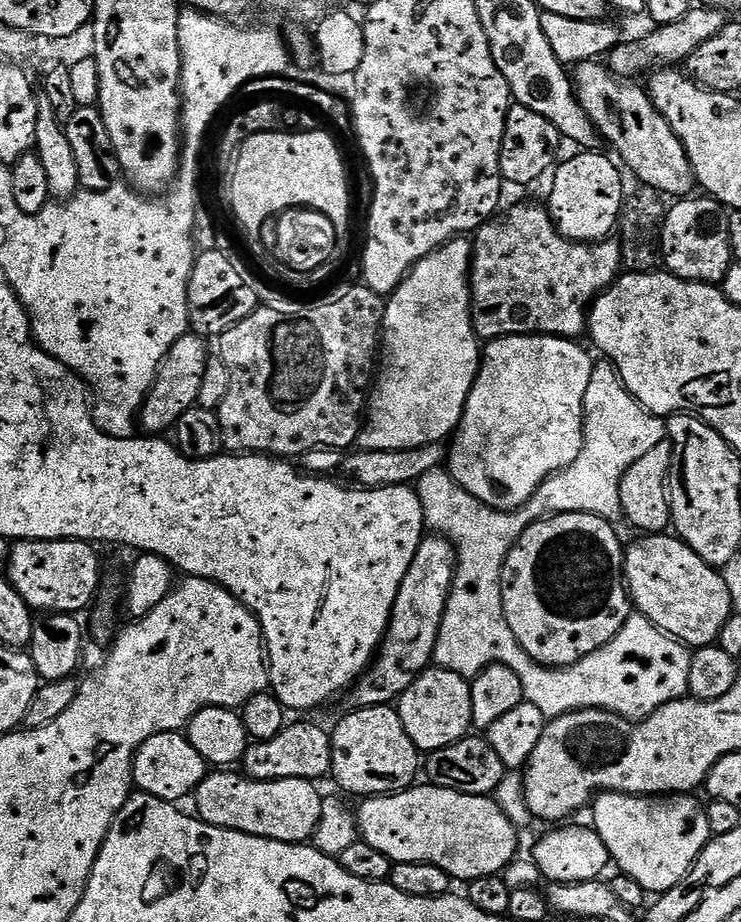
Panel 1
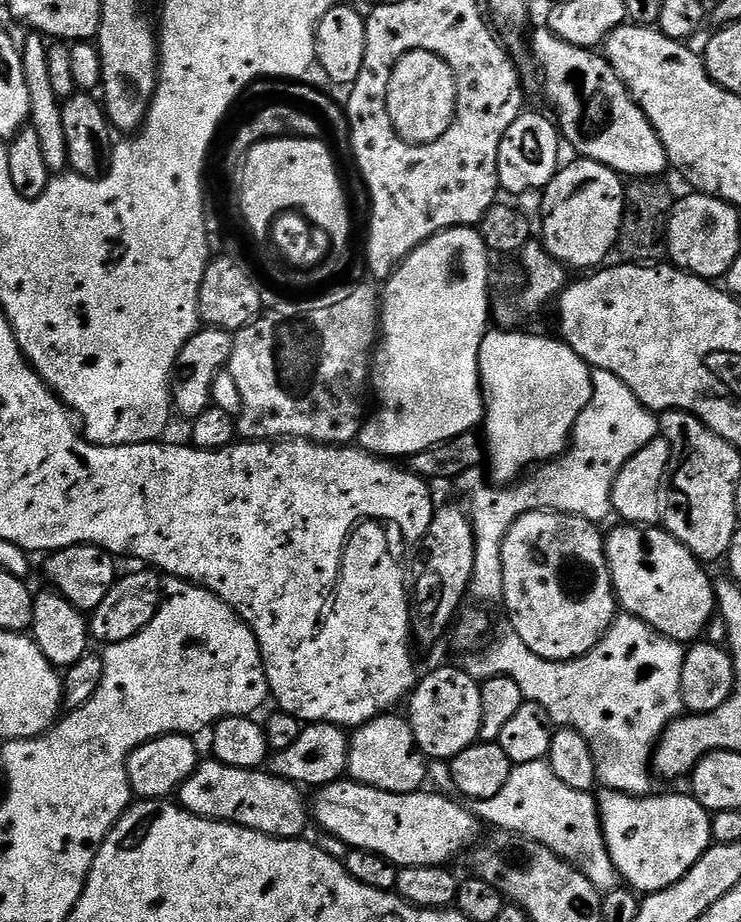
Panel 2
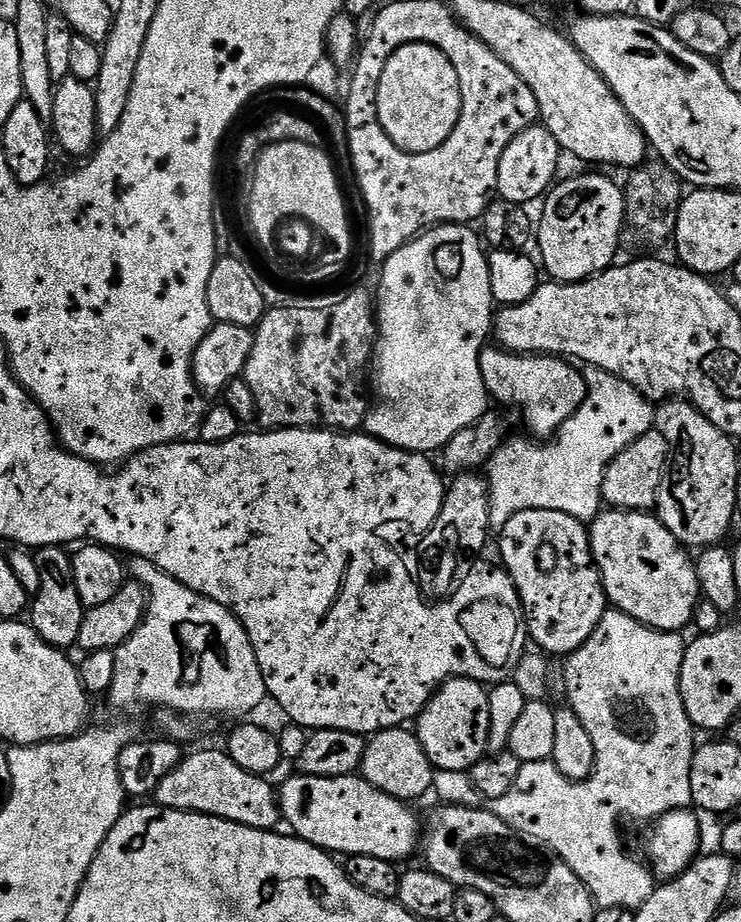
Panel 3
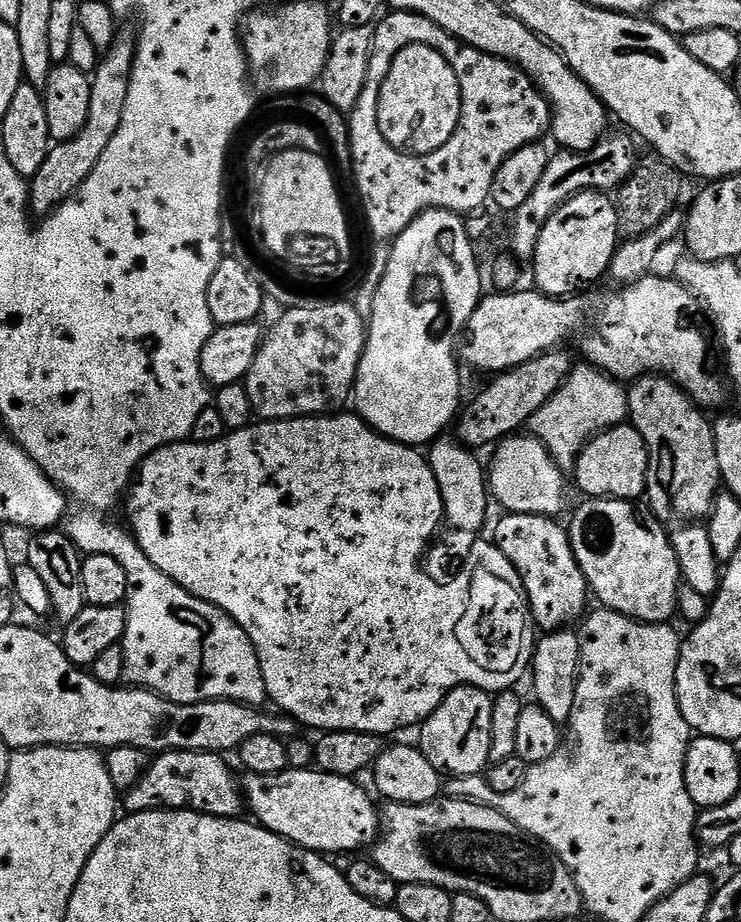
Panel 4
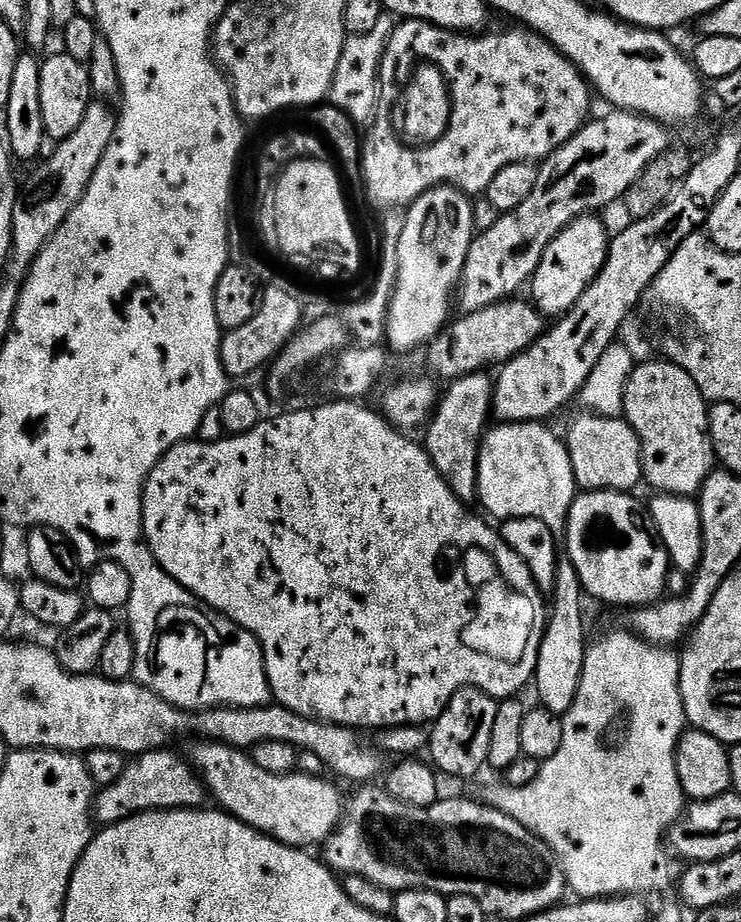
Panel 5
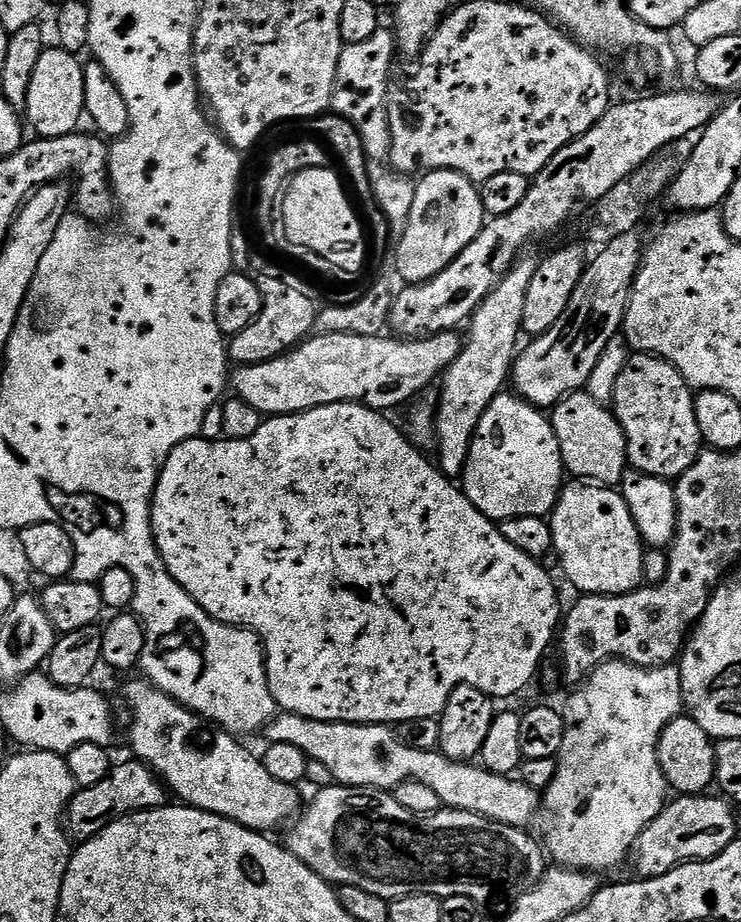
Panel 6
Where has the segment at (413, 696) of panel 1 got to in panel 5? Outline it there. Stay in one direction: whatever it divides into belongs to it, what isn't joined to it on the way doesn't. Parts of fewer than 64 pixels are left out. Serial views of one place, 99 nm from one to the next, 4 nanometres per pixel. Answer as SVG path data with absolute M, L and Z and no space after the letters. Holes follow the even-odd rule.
M459 688L450 698L446 710L437 720L432 721L428 734L427 755L432 755L431 763L437 773L448 776L476 776L485 771L490 754L490 734L494 731L494 718L498 718L498 701L477 688Z

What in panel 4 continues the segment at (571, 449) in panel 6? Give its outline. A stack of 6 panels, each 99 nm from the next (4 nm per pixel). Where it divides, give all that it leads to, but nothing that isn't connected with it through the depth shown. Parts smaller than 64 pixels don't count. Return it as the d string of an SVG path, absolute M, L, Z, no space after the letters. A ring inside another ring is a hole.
M631 423L596 433L576 457L576 484L588 498L639 501L648 486L648 447L642 434Z

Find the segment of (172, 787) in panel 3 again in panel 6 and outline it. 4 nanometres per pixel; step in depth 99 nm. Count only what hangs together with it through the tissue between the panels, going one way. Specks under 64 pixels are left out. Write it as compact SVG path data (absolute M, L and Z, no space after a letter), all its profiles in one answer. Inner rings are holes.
M128 758L125 764L117 763L112 773L98 782L98 786L77 791L68 804L66 828L77 841L83 842L106 830L110 822L118 822L118 818L129 816L132 812L149 812L151 808L165 807L169 800L170 793L164 781L147 764Z

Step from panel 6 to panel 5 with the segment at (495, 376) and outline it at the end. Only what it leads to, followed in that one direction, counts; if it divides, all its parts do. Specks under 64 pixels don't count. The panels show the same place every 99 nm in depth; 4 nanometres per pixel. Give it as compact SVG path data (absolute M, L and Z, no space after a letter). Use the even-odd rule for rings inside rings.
M472 373L453 381L439 402L426 426L423 445L434 462L438 474L451 492L466 504L477 497L477 460L486 420L491 417L493 379L487 373Z

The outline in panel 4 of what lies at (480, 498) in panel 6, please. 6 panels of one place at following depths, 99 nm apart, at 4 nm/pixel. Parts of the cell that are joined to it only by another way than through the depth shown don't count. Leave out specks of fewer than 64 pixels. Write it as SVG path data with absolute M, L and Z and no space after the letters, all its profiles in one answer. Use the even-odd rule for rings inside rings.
M514 434L505 437L496 447L492 464L488 466L489 493L504 507L505 511L518 513L538 513L540 516L557 517L564 506L564 476L563 469L554 461L547 447L530 434Z

